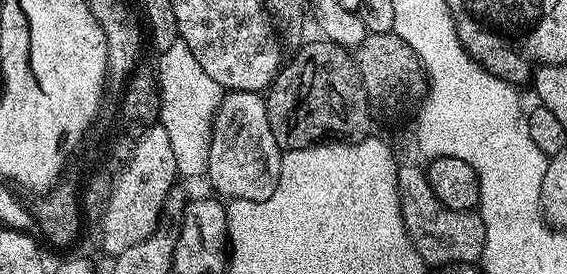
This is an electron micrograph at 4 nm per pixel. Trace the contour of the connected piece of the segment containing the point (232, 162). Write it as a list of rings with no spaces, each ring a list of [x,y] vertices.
[[[226,91],[213,116],[210,134],[210,158],[207,180],[213,183],[218,197],[234,200],[263,202],[275,194],[275,186],[281,173],[281,147],[271,134],[271,122],[267,122],[265,97],[259,94],[243,94]]]

